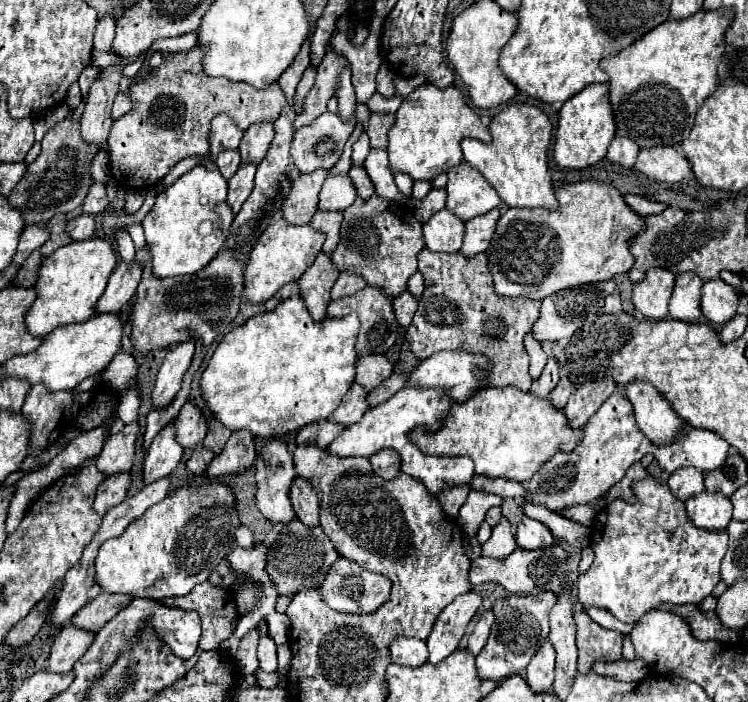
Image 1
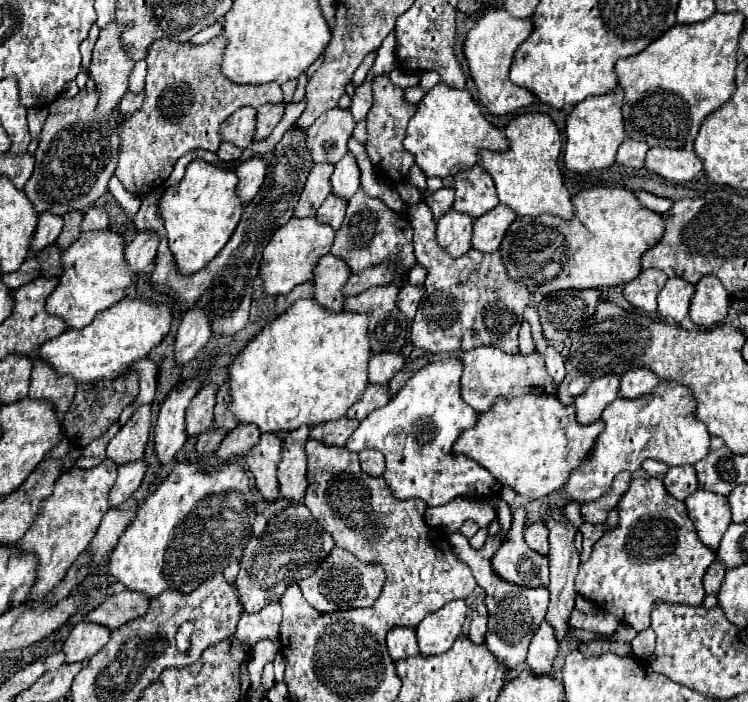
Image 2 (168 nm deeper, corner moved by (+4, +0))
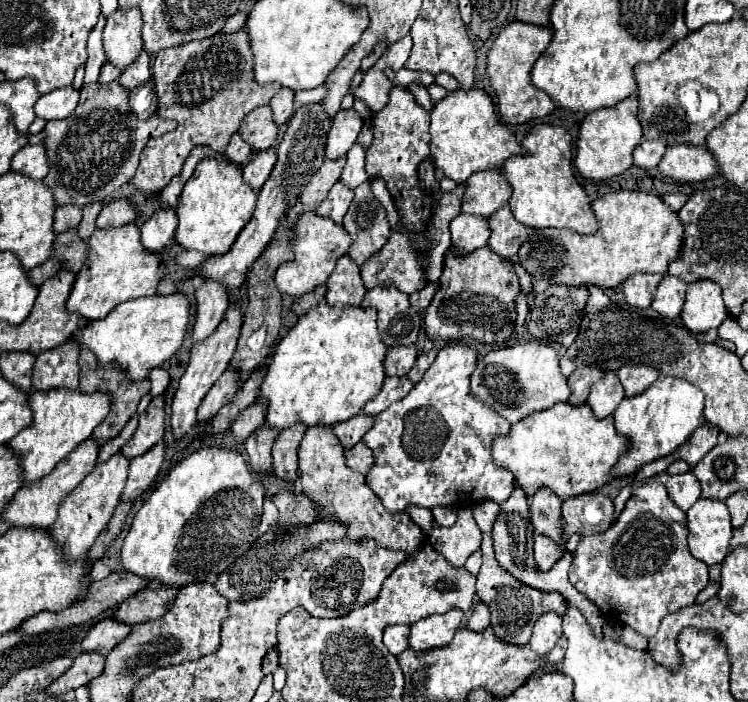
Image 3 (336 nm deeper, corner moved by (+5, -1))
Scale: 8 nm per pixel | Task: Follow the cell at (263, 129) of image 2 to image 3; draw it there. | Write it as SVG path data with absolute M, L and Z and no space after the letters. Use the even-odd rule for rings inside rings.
M281 88L273 100L271 100L271 108L273 108L273 118L277 124L285 124L291 114L293 114L293 100L295 100L295 92L289 88Z

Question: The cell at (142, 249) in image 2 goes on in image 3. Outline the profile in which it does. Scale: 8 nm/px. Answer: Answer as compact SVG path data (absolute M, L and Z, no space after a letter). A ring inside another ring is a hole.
M161 208L143 224L141 242L145 244L147 250L161 252L173 238L175 230L177 230L177 216L173 208Z

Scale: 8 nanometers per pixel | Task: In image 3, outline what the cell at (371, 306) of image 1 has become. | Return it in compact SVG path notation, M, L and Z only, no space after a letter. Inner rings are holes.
M393 284L369 290L361 302L361 308L377 308L379 334L389 348L415 344L423 326L423 314L413 310L409 296Z

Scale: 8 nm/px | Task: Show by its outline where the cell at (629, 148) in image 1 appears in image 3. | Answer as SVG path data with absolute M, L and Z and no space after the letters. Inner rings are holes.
M643 140L633 158L635 158L635 166L639 168L657 168L657 164L661 162L661 156L665 154L667 144L661 140Z

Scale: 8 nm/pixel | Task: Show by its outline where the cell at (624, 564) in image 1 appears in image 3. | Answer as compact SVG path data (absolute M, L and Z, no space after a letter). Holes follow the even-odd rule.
M645 482L633 488L627 506L619 514L617 522L603 534L583 536L573 552L573 562L569 568L571 584L597 608L607 620L621 620L629 624L635 632L651 638L665 614L673 614L695 602L695 596L709 584L709 568L701 560L693 558L687 548L687 516L681 508L673 504L667 490L659 482Z

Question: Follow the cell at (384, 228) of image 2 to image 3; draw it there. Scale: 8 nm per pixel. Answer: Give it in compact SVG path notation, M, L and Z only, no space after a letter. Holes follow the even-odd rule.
M363 182L355 188L355 198L345 214L343 228L351 234L353 244L349 256L361 266L369 256L379 252L379 248L389 240L391 226L385 216L385 208L373 196L371 184Z

